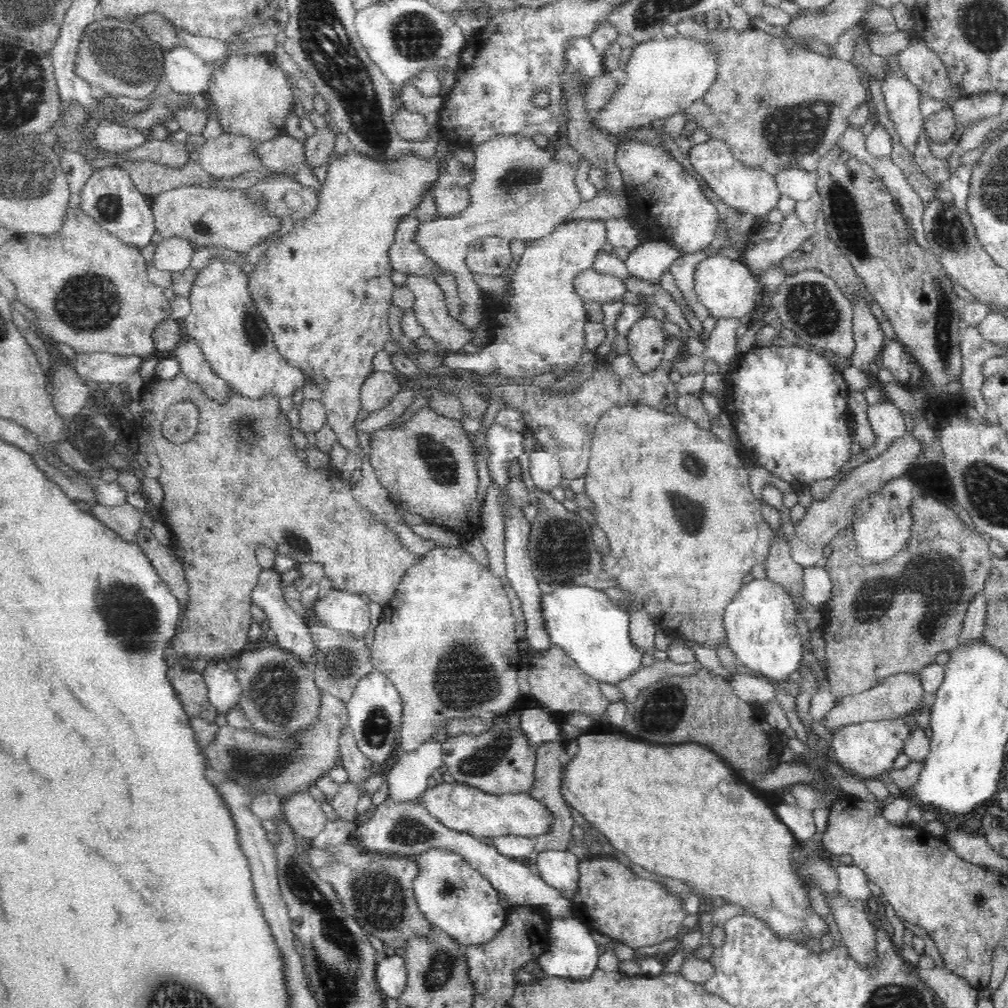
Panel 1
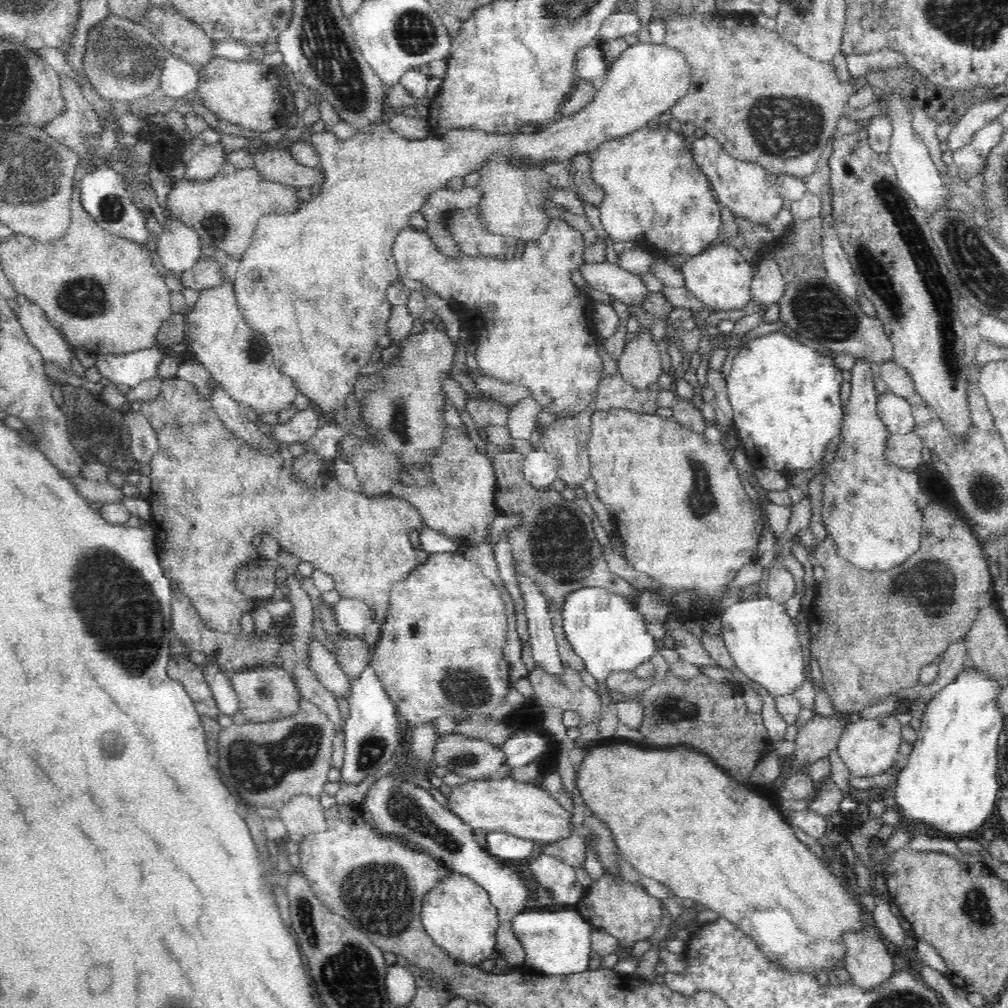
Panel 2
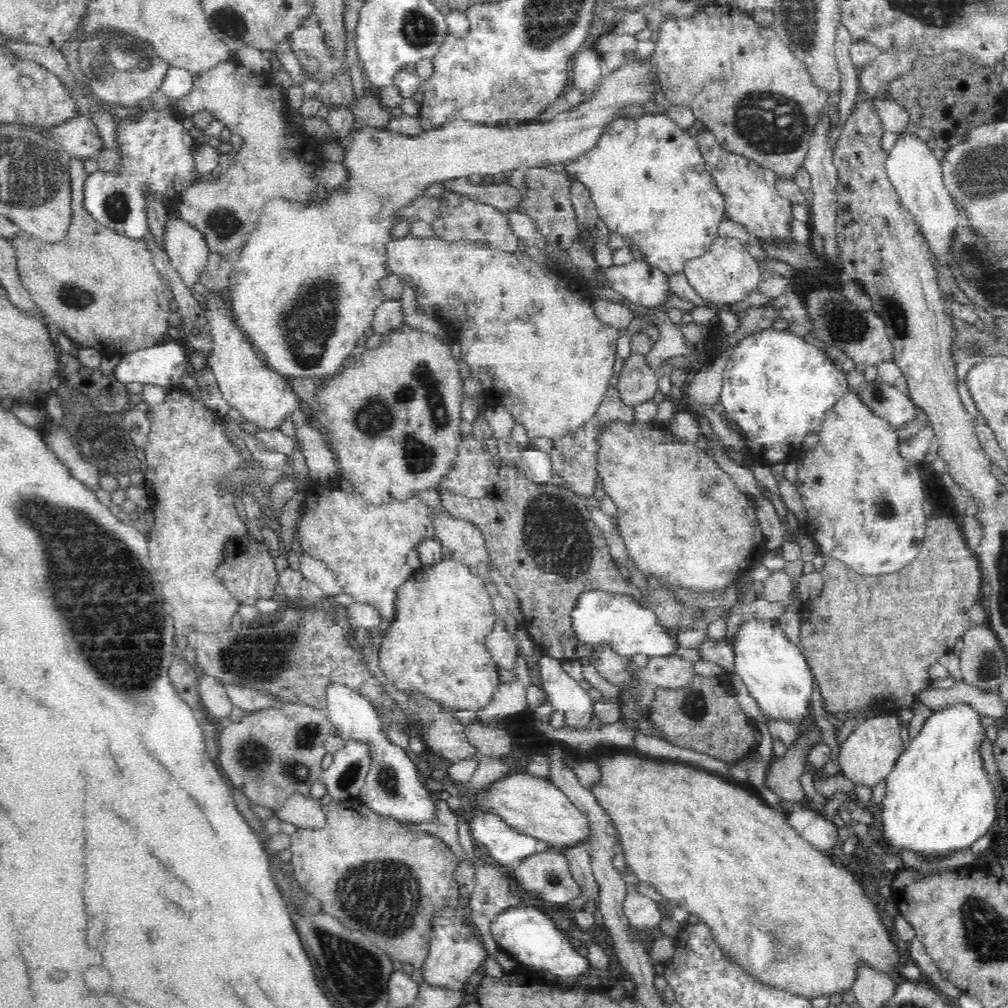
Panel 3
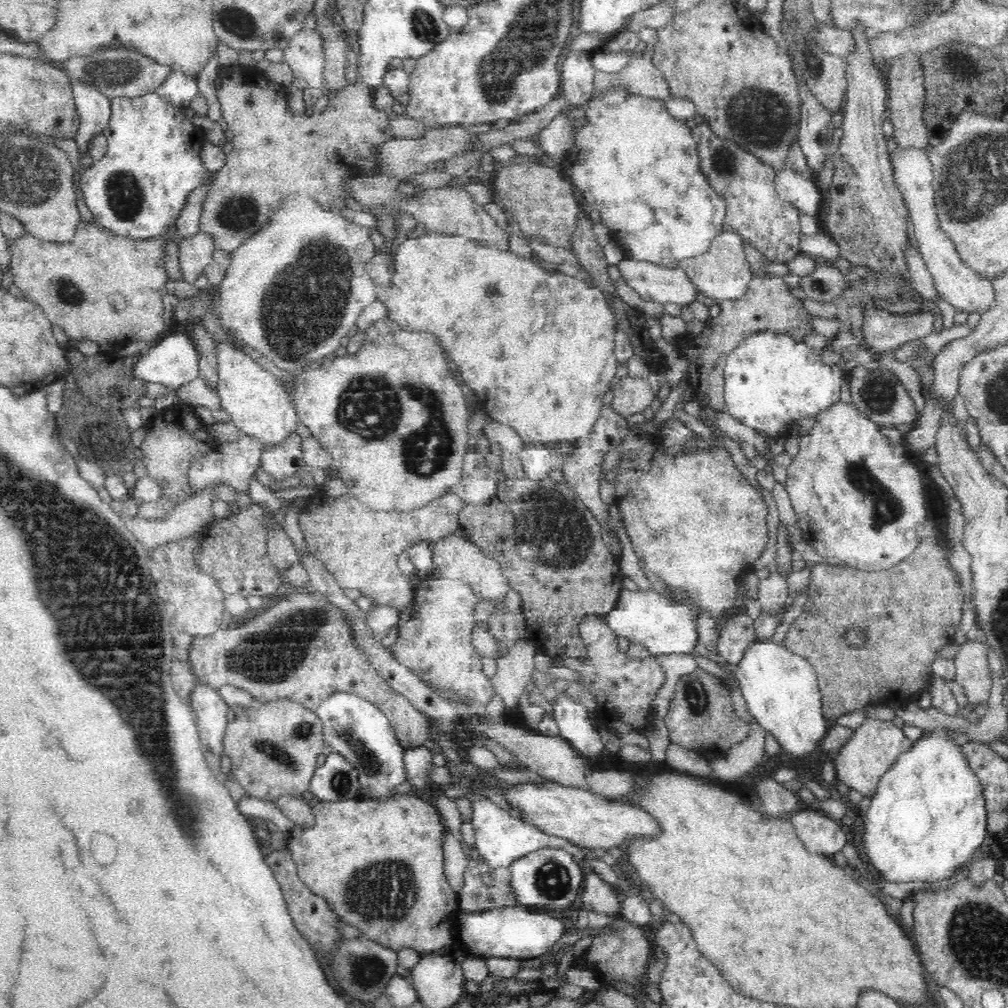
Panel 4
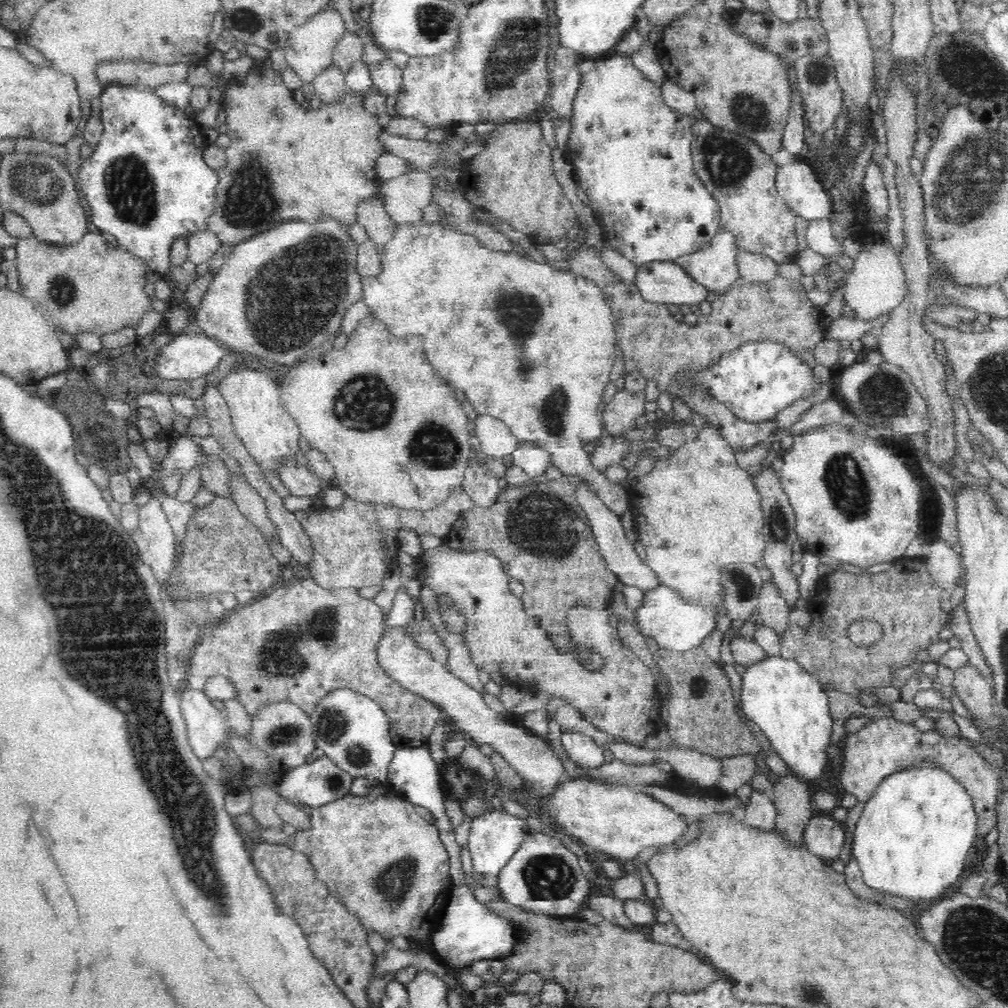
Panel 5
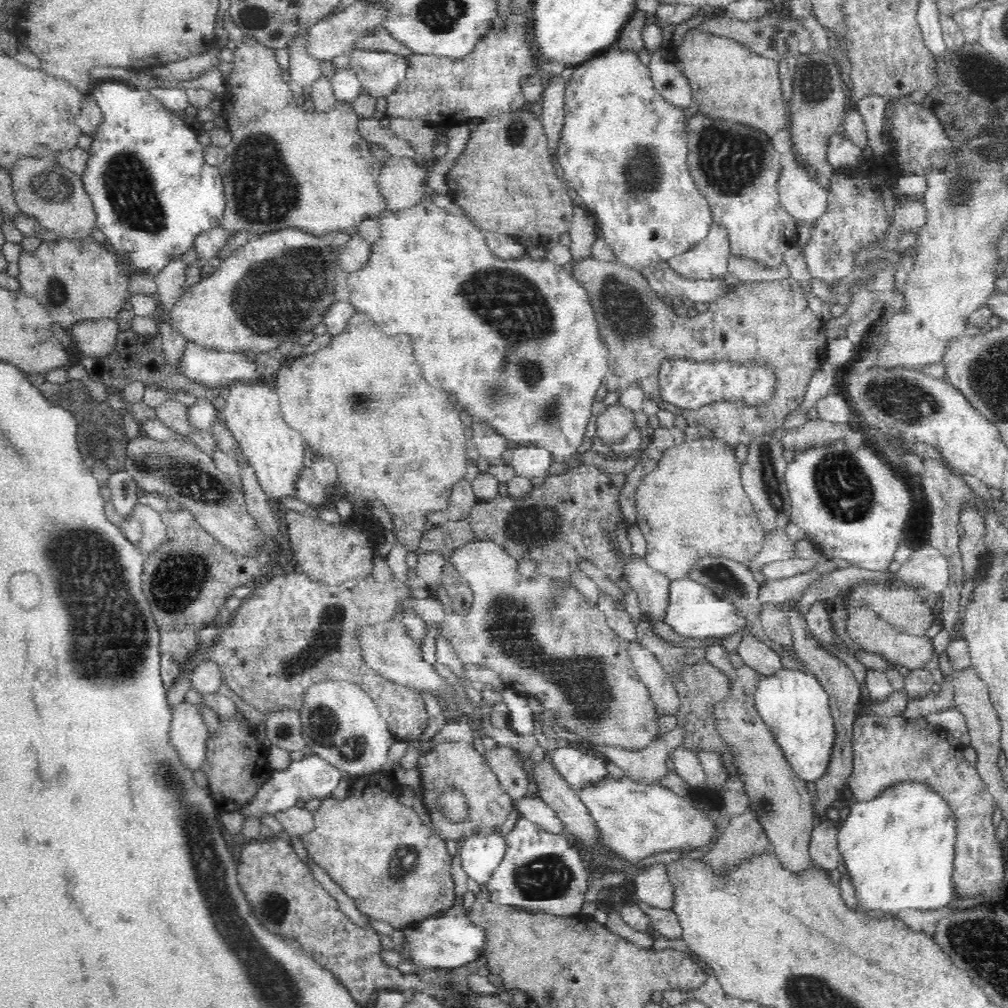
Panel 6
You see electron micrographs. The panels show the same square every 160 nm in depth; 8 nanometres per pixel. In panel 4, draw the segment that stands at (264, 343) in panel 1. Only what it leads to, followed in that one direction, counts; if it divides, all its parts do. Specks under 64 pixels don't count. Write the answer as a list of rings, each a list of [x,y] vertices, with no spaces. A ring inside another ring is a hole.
[[[218,343],[217,349],[217,371],[218,386],[221,405],[231,422],[234,422],[238,430],[246,436],[257,440],[263,449],[270,446],[278,446],[294,434],[299,418],[291,405],[291,395],[287,393],[286,387],[278,381],[273,373],[268,373],[258,365],[258,360],[252,359],[238,347],[231,343]]]

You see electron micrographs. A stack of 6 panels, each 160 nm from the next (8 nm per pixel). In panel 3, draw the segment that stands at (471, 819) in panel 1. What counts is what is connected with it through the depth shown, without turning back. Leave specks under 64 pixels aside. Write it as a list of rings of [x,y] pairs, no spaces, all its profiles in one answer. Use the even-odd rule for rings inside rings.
[[[528,773],[504,776],[490,784],[476,805],[500,814],[500,817],[516,831],[543,840],[549,846],[562,847],[587,842],[592,836],[592,823],[586,811],[576,805],[552,781]]]

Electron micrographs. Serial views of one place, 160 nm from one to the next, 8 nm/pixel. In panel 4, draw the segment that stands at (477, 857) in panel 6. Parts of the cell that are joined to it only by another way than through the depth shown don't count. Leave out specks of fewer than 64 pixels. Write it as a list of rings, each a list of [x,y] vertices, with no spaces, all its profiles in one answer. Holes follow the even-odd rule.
[[[478,798],[476,802],[472,802],[472,826],[475,836],[476,850],[480,854],[479,858],[484,861],[490,868],[508,868],[517,858],[523,857],[525,854],[536,850],[538,847],[562,847],[566,851],[570,851],[579,862],[583,862],[583,858],[589,854],[595,855],[598,860],[606,858],[609,850],[602,848],[586,848],[586,846],[572,845],[568,839],[552,836],[542,832],[533,824],[526,823],[524,820],[513,816],[507,809],[501,809],[496,803],[487,798]]]

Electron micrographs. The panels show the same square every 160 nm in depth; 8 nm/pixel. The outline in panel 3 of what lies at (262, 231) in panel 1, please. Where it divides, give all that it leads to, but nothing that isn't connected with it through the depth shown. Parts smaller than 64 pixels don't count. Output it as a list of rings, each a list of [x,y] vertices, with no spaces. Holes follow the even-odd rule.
[[[229,60],[214,66],[206,73],[194,75],[192,92],[174,102],[174,107],[188,118],[199,110],[208,109],[212,115],[223,122],[226,129],[242,138],[242,148],[232,158],[225,173],[216,179],[202,179],[194,186],[190,186],[188,190],[180,192],[177,204],[180,218],[204,234],[211,252],[223,255],[232,262],[239,258],[241,248],[253,230],[258,228],[258,222],[267,202],[273,198],[282,197],[308,203],[312,201],[312,196],[318,192],[321,185],[316,181],[316,170],[322,163],[320,154],[317,152],[320,141],[302,135],[300,125],[296,128],[288,126],[285,91],[276,85],[264,89],[264,84],[266,82],[263,75],[252,74],[241,63]]]

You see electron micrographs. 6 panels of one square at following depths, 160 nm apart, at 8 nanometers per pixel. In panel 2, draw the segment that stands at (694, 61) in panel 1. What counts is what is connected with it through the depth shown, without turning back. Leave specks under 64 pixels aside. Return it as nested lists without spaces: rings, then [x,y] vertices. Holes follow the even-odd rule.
[[[636,43],[629,46],[627,50],[622,52],[620,58],[610,66],[610,72],[604,80],[604,84],[597,84],[593,99],[583,106],[576,114],[566,115],[559,117],[547,123],[542,128],[538,128],[534,134],[519,134],[518,132],[510,134],[499,134],[499,132],[485,132],[484,130],[471,130],[471,128],[460,128],[460,130],[450,130],[438,136],[428,135],[424,139],[408,139],[396,132],[393,132],[387,127],[384,122],[376,122],[372,126],[362,128],[360,132],[354,134],[348,140],[339,140],[336,134],[331,131],[316,132],[316,130],[309,132],[305,139],[312,144],[313,148],[319,154],[319,164],[324,167],[326,173],[326,180],[321,185],[321,190],[318,195],[314,195],[310,200],[304,201],[298,210],[288,211],[272,211],[266,213],[259,218],[258,226],[255,228],[255,233],[250,239],[249,245],[246,247],[242,258],[239,261],[238,272],[231,281],[233,282],[233,289],[237,300],[237,307],[243,321],[252,329],[257,330],[265,340],[265,344],[269,347],[273,357],[274,364],[277,370],[283,375],[289,376],[294,381],[295,386],[300,393],[308,396],[311,401],[314,401],[319,407],[321,412],[336,412],[340,410],[342,402],[346,401],[349,394],[352,393],[353,386],[360,374],[360,370],[370,362],[370,356],[376,350],[378,339],[385,334],[386,323],[390,316],[391,304],[386,296],[386,289],[398,278],[398,270],[393,257],[393,244],[395,243],[398,233],[401,232],[405,226],[409,225],[409,220],[412,214],[418,212],[424,202],[432,192],[445,188],[446,183],[451,178],[464,178],[472,172],[479,172],[496,156],[503,156],[507,160],[512,160],[522,165],[540,165],[543,162],[560,162],[571,163],[572,159],[579,154],[589,153],[596,150],[602,143],[610,140],[622,138],[642,128],[648,124],[650,120],[657,120],[662,114],[666,113],[669,108],[687,91],[689,85],[688,65],[682,59],[682,55],[674,49],[668,49],[663,44],[651,43]]]

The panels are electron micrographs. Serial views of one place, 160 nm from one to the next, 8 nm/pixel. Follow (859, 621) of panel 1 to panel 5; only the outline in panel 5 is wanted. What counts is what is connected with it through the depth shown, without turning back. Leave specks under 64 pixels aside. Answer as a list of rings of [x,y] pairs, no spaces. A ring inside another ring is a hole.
[[[906,556],[900,557],[897,559],[893,566],[891,566],[888,570],[882,571],[880,573],[875,574],[855,574],[846,571],[842,571],[842,569],[838,569],[833,571],[832,573],[825,575],[821,578],[818,589],[816,590],[816,594],[808,600],[809,612],[811,615],[810,626],[807,628],[803,628],[802,626],[789,623],[788,628],[786,628],[786,632],[784,632],[783,638],[780,640],[781,642],[781,656],[788,659],[796,661],[808,674],[816,677],[822,688],[824,688],[825,692],[828,691],[828,688],[832,688],[832,690],[842,690],[842,692],[859,694],[859,692],[863,688],[872,688],[878,686],[889,686],[891,681],[891,676],[894,670],[899,669],[900,667],[905,667],[910,664],[913,660],[913,652],[918,647],[930,646],[930,644],[934,644],[939,642],[940,638],[938,637],[940,630],[944,628],[946,624],[946,619],[948,618],[948,613],[944,612],[941,607],[941,597],[942,589],[936,586],[927,574],[925,561],[923,561],[922,557],[916,558],[908,558]],[[860,621],[878,621],[882,623],[882,627],[884,627],[884,638],[882,638],[881,642],[878,642],[869,647],[861,647],[856,643],[850,640],[848,636],[848,630],[852,622]]]

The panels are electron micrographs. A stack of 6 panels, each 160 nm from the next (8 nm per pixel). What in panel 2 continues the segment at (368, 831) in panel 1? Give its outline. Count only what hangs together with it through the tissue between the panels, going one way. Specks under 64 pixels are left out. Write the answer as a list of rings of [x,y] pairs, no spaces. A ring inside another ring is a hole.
[[[394,770],[380,776],[364,794],[364,806],[368,809],[368,818],[374,829],[380,833],[392,833],[402,841],[424,848],[437,859],[441,859],[453,872],[467,876],[476,885],[481,886],[490,896],[496,907],[498,926],[495,930],[495,952],[501,964],[507,969],[524,965],[526,956],[520,943],[511,932],[511,918],[520,914],[528,901],[528,887],[522,881],[516,868],[504,866],[486,852],[474,838],[470,825],[441,806],[428,790],[416,786],[414,782],[394,780]]]

